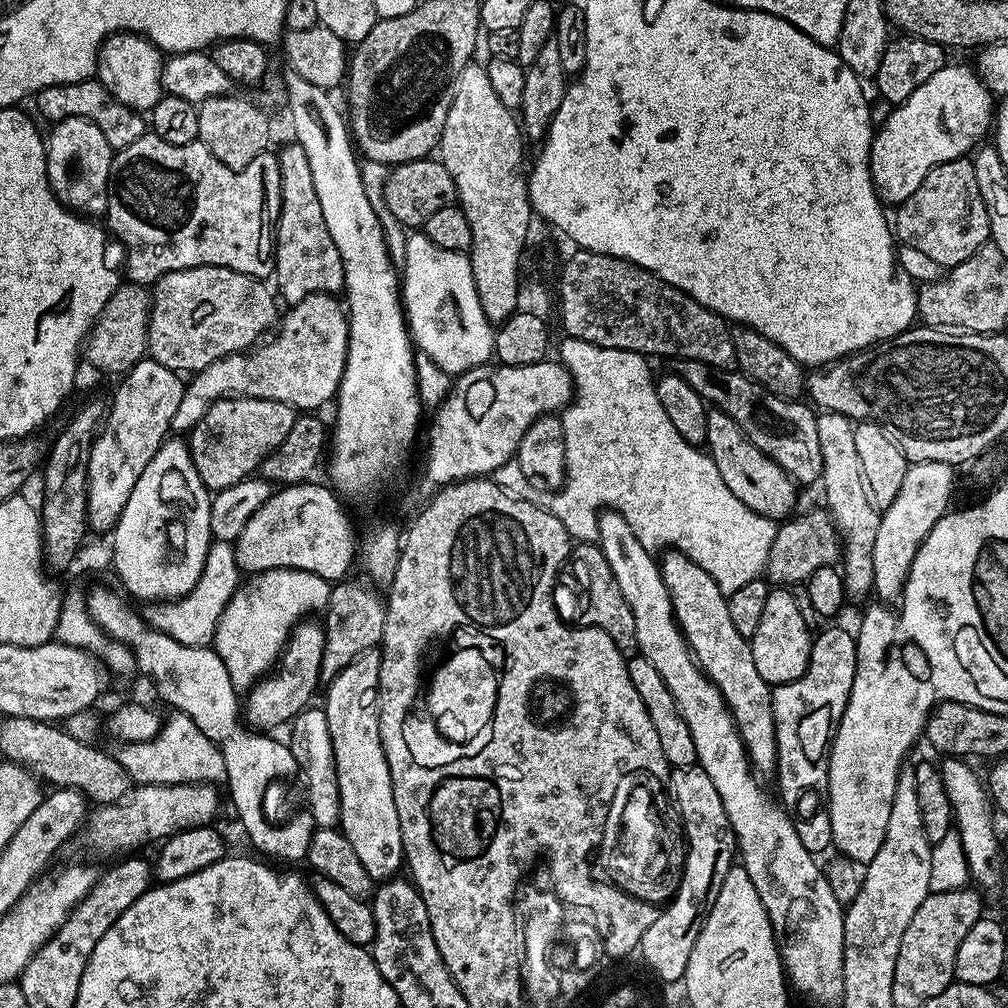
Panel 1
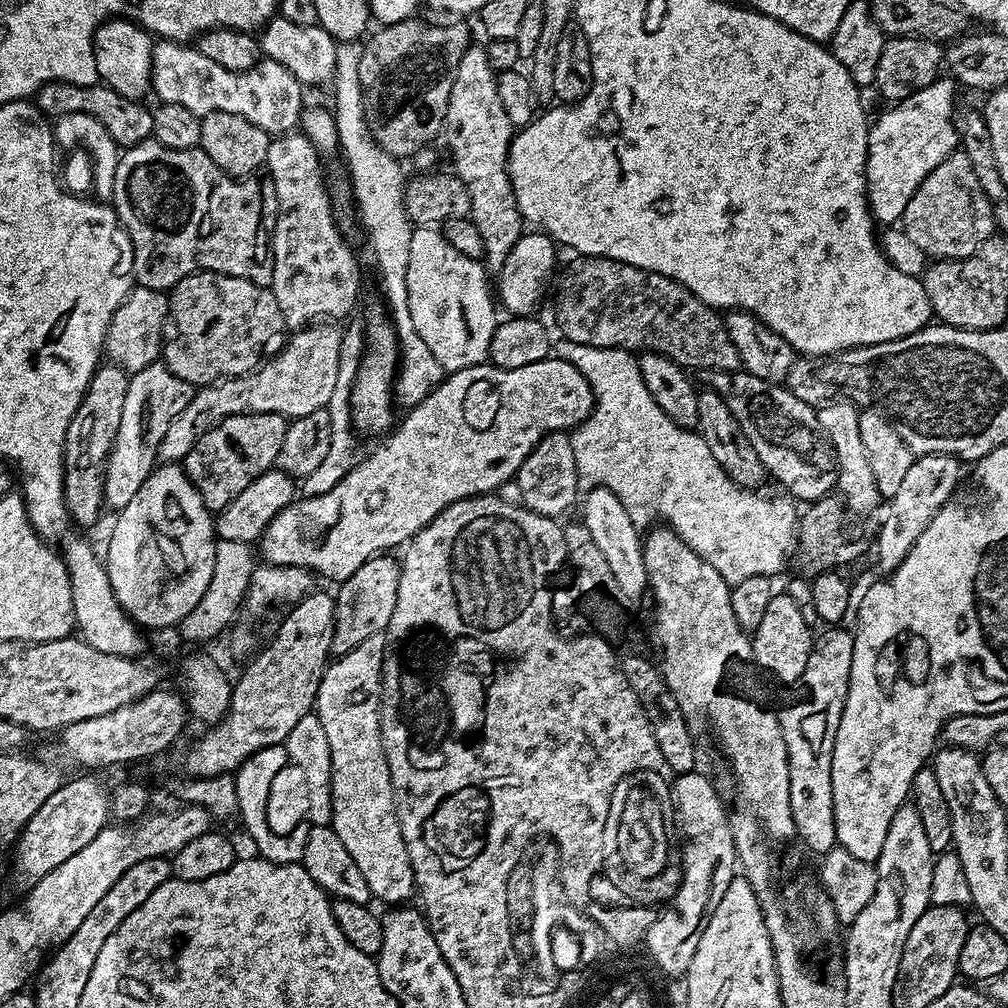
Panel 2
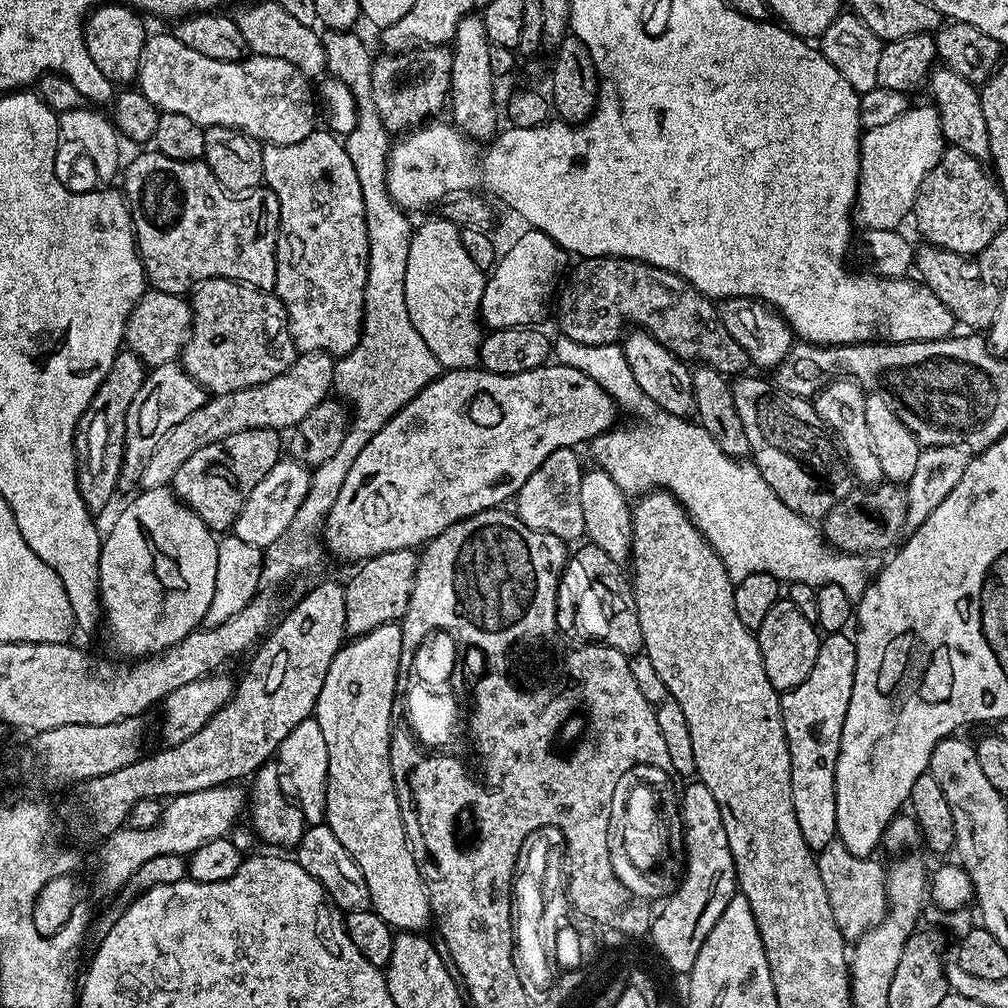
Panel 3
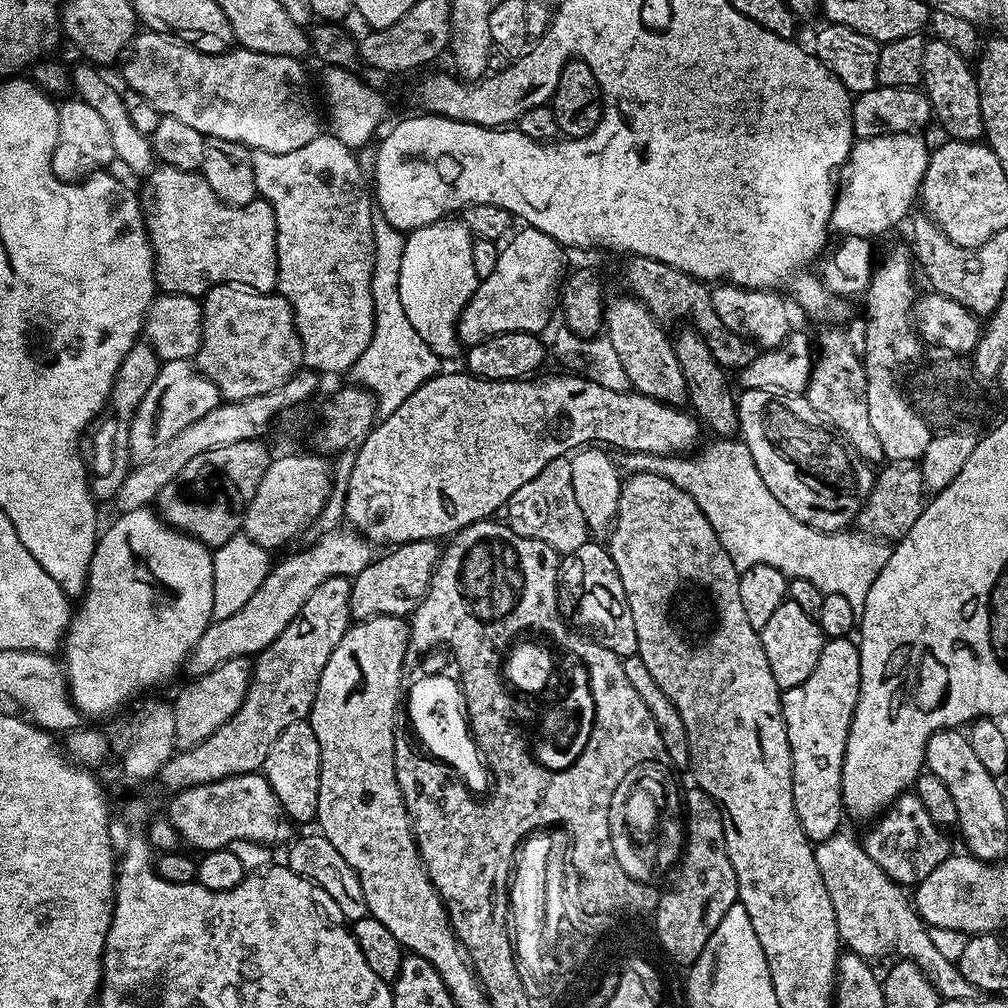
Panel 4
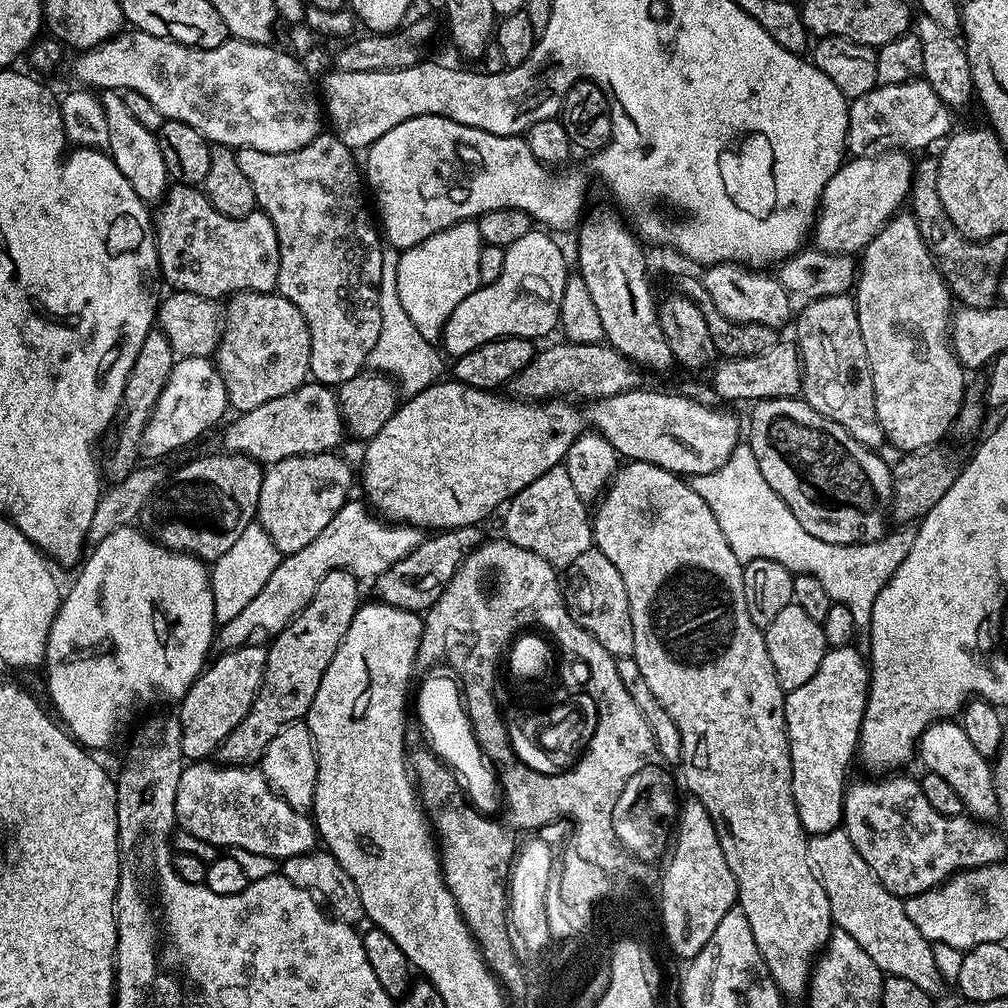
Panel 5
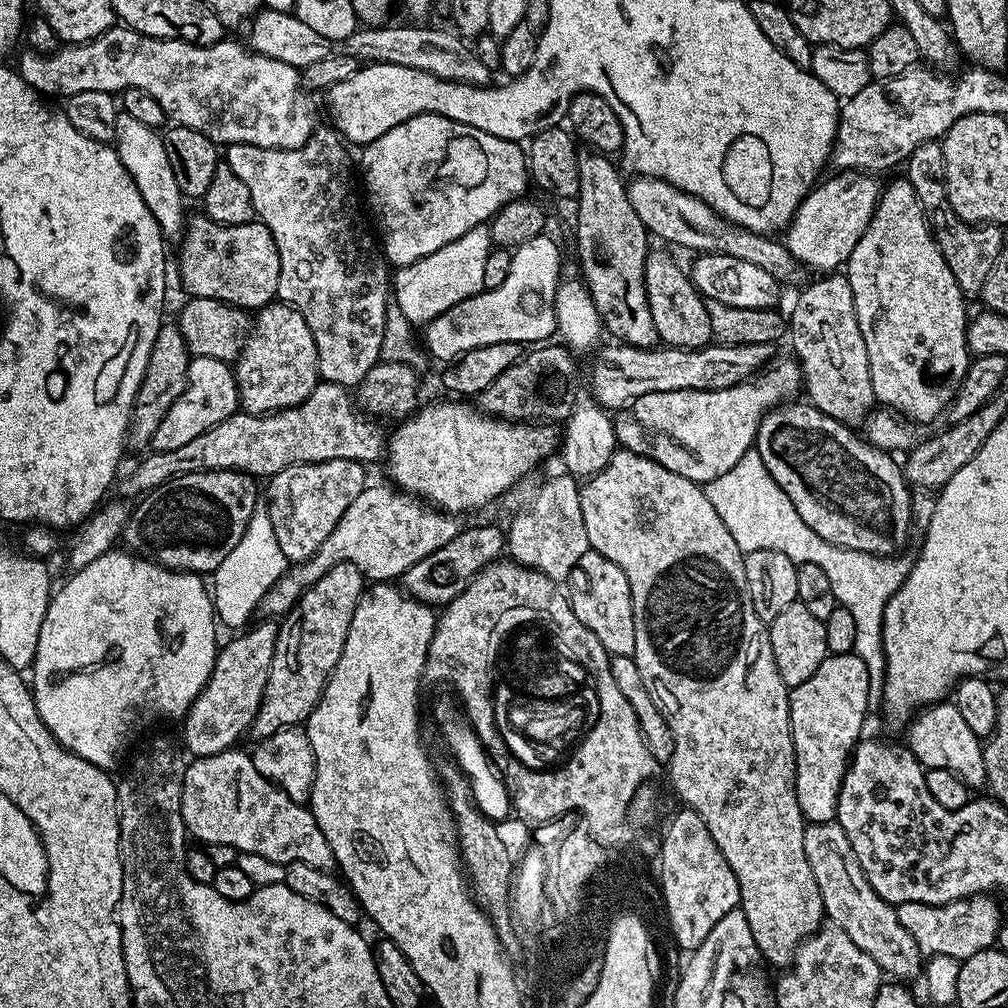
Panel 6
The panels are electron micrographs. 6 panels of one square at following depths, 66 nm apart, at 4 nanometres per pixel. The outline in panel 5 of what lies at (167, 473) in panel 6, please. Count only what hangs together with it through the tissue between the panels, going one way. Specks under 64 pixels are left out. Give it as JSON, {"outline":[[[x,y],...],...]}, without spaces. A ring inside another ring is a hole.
{"outline":[[[306,382],[297,392],[291,392],[282,398],[274,398],[254,410],[239,413],[235,418],[237,420],[224,432],[223,451],[248,456],[262,466],[271,466],[295,456],[331,452],[339,449],[339,444],[346,440],[344,419],[340,417],[340,406],[336,403],[335,391],[327,384]]]}

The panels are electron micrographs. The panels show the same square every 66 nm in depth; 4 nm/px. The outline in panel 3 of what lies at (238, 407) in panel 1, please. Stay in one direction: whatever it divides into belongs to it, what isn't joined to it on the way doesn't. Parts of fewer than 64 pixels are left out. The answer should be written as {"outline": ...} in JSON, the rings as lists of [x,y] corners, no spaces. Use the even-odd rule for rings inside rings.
{"outline":[[[274,428],[226,434],[226,438],[218,438],[218,442],[210,442],[210,446],[202,446],[202,450],[186,458],[178,474],[174,474],[170,487],[184,505],[202,518],[207,528],[216,534],[223,533],[231,529],[238,518],[246,498],[250,498],[250,490],[254,490],[254,486],[258,486],[258,482],[262,482],[282,458],[280,436],[281,433]]]}

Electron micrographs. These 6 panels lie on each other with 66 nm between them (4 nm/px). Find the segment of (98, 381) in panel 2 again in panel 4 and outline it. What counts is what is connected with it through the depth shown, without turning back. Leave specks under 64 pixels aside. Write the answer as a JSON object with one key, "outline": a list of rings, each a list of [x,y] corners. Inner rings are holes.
{"outline":[[[137,342],[126,350],[126,358],[122,358],[122,366],[118,366],[108,402],[91,429],[92,441],[86,444],[88,488],[97,501],[115,501],[118,490],[122,490],[122,482],[126,482],[128,473],[134,467],[130,454],[132,415],[138,410],[142,398],[146,398],[146,390],[150,390],[154,378],[158,378],[161,363],[160,357],[148,343]]]}

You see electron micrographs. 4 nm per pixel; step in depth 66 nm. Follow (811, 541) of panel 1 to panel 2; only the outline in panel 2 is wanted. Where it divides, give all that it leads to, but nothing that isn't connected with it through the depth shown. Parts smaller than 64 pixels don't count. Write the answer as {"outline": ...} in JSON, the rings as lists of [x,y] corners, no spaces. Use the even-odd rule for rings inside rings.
{"outline":[[[829,494],[809,503],[808,508],[798,520],[796,546],[794,549],[794,568],[805,578],[815,578],[822,572],[843,569],[843,564],[852,564],[864,552],[864,540],[860,532],[852,528],[850,513],[844,507],[839,495]]]}

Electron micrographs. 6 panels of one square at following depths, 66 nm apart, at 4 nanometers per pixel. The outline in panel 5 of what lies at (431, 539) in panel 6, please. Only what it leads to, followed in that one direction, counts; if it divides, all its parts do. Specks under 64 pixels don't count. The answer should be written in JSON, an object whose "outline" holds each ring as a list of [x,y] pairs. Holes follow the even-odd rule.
{"outline":[[[350,498],[330,518],[330,526],[310,542],[310,546],[302,546],[302,550],[287,553],[280,565],[270,574],[266,586],[254,594],[254,599],[242,611],[230,618],[230,622],[220,624],[214,636],[214,644],[220,652],[229,652],[247,644],[267,645],[270,638],[281,632],[286,625],[298,615],[314,598],[318,590],[318,582],[326,578],[334,570],[346,569],[357,578],[375,578],[381,576],[394,562],[406,558],[420,544],[422,532],[410,524],[389,522],[379,515],[367,503],[359,504],[356,498]]]}

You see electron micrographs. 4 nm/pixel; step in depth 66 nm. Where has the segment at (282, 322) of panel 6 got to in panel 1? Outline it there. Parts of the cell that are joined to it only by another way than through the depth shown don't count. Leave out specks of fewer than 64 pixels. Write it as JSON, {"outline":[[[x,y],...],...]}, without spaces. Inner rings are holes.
{"outline":[[[194,266],[166,274],[156,281],[150,292],[152,313],[148,316],[147,355],[162,366],[166,366],[171,372],[195,374],[206,366],[218,362],[223,356],[251,349],[261,339],[259,336],[263,332],[273,331],[278,320],[277,297],[273,289],[271,287],[268,289],[264,284],[267,283],[263,279],[238,274],[238,270],[222,266]]]}

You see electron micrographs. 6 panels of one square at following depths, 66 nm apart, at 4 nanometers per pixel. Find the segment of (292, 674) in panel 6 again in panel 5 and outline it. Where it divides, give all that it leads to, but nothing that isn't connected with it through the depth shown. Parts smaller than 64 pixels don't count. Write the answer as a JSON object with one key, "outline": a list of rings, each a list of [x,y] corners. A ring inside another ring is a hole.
{"outline":[[[344,568],[326,574],[326,578],[322,578],[322,582],[318,582],[318,590],[314,594],[314,598],[310,598],[308,605],[267,645],[266,670],[258,694],[254,698],[246,718],[242,718],[242,722],[238,722],[238,726],[234,726],[234,730],[230,730],[228,737],[223,740],[214,753],[215,759],[221,765],[255,765],[264,757],[266,746],[270,746],[270,742],[278,734],[278,730],[282,730],[288,724],[303,721],[307,717],[310,706],[314,702],[314,694],[318,694],[322,674],[326,674],[326,666],[330,666],[338,646],[344,640],[346,630],[350,630],[350,622],[354,618],[357,608],[362,603],[360,584],[361,581],[357,576],[353,572],[347,572]]]}

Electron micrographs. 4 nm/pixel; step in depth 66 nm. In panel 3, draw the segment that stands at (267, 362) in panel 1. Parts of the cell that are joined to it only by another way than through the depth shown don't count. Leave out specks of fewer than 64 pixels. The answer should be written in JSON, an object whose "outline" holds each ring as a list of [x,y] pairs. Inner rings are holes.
{"outline":[[[300,352],[295,362],[282,374],[270,378],[270,382],[262,382],[258,386],[250,386],[246,390],[238,390],[230,394],[212,396],[190,418],[178,422],[170,430],[166,430],[166,438],[158,442],[158,450],[150,454],[150,462],[146,462],[146,470],[142,470],[139,487],[163,488],[171,485],[174,474],[178,474],[182,462],[192,457],[202,446],[210,446],[210,442],[218,442],[218,438],[226,438],[226,434],[238,434],[238,430],[254,430],[255,428],[274,428],[277,430],[295,429],[318,406],[318,402],[329,399],[332,392],[333,357],[327,352]]]}

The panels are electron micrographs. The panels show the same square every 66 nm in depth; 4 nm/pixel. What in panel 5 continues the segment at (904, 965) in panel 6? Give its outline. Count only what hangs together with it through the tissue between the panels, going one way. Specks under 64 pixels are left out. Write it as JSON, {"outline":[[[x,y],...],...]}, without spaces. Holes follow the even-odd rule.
{"outline":[[[837,830],[811,837],[808,860],[816,869],[822,890],[826,890],[826,898],[830,898],[833,925],[839,931],[850,934],[850,938],[854,938],[854,942],[858,942],[858,946],[874,958],[881,972],[906,978],[906,982],[914,982],[914,986],[929,996],[939,998],[946,981],[938,970],[938,962],[934,962],[932,941],[918,934],[918,926],[906,918],[904,900],[890,894],[890,890],[878,882],[870,866],[866,866],[862,854],[854,850],[854,842],[850,842],[847,832]]]}

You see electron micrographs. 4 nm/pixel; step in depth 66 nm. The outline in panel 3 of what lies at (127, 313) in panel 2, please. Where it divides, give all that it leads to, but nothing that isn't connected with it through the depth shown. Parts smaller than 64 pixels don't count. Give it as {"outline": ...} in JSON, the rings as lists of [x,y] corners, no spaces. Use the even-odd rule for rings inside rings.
{"outline":[[[155,290],[145,291],[128,315],[124,344],[149,369],[173,363],[183,353],[192,334],[192,306],[184,296]]]}

